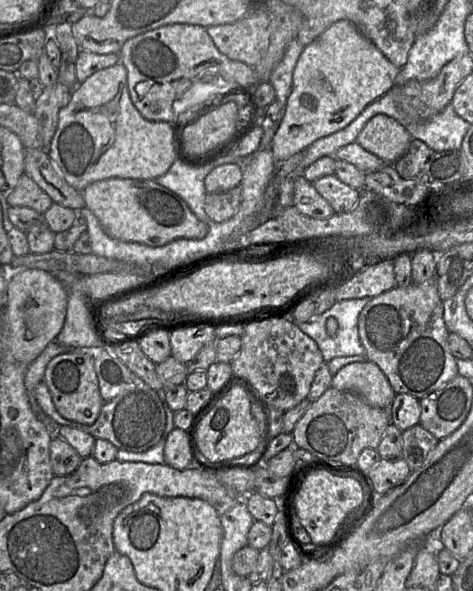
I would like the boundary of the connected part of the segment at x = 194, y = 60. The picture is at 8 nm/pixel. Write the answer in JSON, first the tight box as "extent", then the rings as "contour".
{"extent":[119,24,258,123],"contour":[[[170,24],[147,31],[128,39],[119,55],[120,62],[127,69],[131,100],[139,113],[149,121],[171,123],[181,113],[198,108],[234,85],[253,90],[258,84],[254,68],[220,53],[206,28],[201,25]]]}

